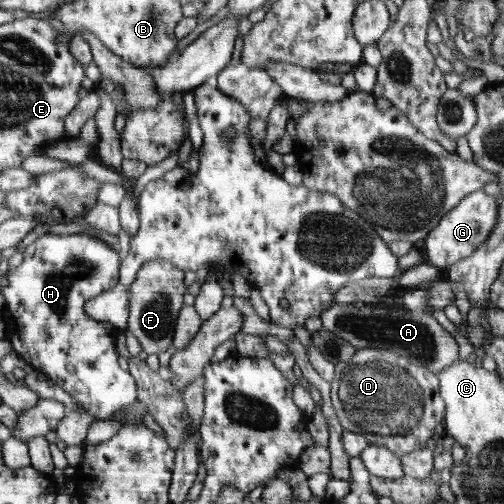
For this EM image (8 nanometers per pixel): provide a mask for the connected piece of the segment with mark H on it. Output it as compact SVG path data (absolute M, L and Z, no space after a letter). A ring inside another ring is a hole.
M92 233L72 234L72 236L58 236L58 234L44 234L42 238L38 238L32 244L28 245L24 250L24 261L17 267L8 270L4 278L1 278L1 293L5 300L4 314L7 322L7 334L6 340L8 340L13 350L26 361L28 365L31 365L34 370L40 373L46 378L61 386L72 398L75 398L77 402L80 402L84 406L84 411L87 411L91 415L96 417L96 420L110 419L113 413L118 409L122 409L127 405L131 405L137 400L138 392L137 379L128 372L124 372L120 366L118 366L118 354L116 354L116 336L123 332L123 329L116 328L110 322L102 322L94 320L92 316L89 316L87 312L87 304L89 300L92 300L94 296L98 296L100 292L104 293L104 290L111 290L118 283L118 268L120 268L120 256L118 252L114 252L108 242L104 244L102 239L96 240L92 238Z

